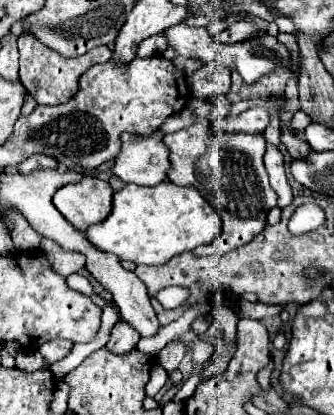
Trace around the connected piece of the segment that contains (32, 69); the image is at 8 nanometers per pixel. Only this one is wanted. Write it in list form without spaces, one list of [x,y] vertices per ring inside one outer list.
[[[26,33],[20,35],[18,49],[20,49],[20,79],[38,83],[38,89],[34,91],[34,99],[38,105],[58,105],[58,103],[64,103],[70,97],[74,97],[76,89],[78,89],[80,75],[96,63],[106,63],[112,55],[112,51],[108,47],[96,47],[96,49],[84,53],[82,57],[68,59],[68,57],[62,57],[60,53],[48,49],[36,37],[26,35]]]

